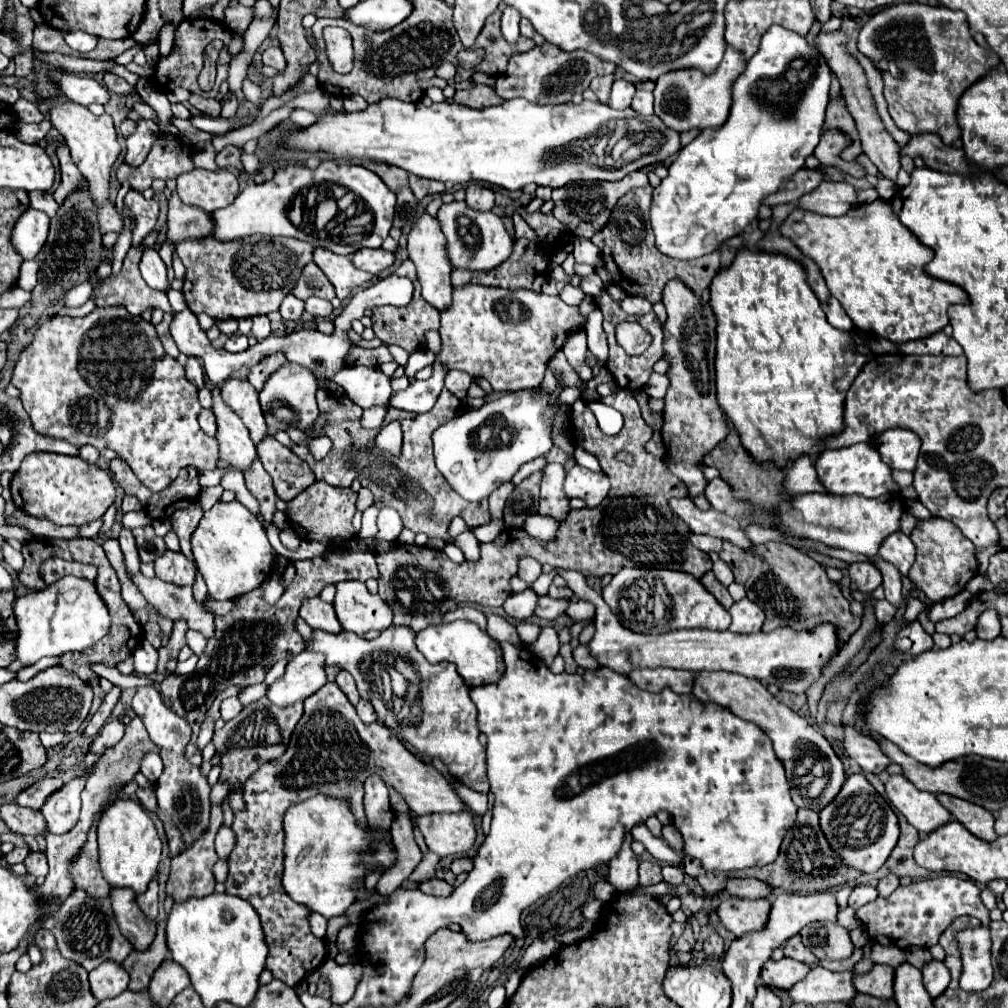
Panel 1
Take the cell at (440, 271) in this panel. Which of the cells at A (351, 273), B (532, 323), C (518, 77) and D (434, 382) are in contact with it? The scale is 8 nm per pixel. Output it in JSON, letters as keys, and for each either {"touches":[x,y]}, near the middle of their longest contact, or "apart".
{"A":"apart","B":{"touches":[450,302]},"C":"apart","D":"apart"}

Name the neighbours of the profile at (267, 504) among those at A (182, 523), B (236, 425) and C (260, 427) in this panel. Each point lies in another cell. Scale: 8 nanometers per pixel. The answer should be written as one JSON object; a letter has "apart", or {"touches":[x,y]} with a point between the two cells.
{"A":"apart","B":{"touches":[251,465]},"C":"apart"}

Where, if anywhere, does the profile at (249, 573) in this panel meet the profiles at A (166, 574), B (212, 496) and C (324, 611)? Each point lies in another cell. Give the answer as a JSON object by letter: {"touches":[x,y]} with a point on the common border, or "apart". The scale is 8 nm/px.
{"A":{"touches":[195,565]},"B":{"touches":[212,506]},"C":"apart"}

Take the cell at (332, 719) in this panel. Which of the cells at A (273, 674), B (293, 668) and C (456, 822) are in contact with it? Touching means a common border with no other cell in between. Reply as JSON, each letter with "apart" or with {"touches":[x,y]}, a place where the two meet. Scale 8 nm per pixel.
{"A":"apart","B":{"touches":[315,691]},"C":{"touches":[442,812]}}

